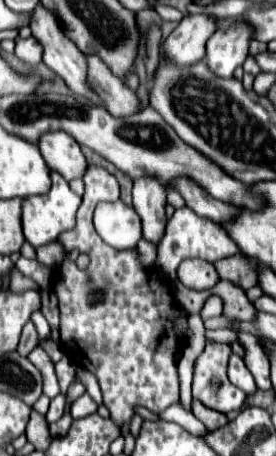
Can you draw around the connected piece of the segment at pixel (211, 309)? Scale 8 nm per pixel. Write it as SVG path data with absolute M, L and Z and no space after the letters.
M210 296L210 298L204 302L202 310L200 310L200 318L206 320L206 318L212 318L212 316L220 316L222 310L224 310L222 298L220 298L220 296Z

